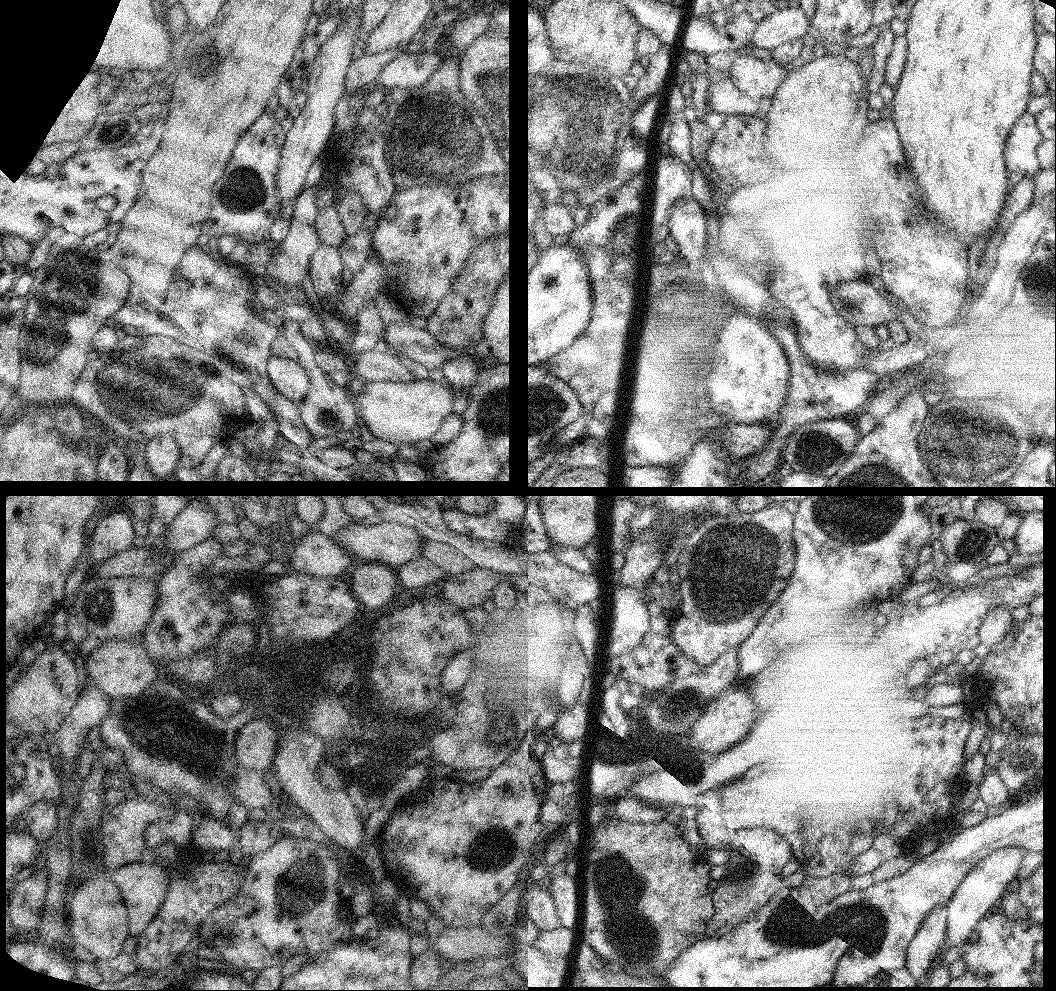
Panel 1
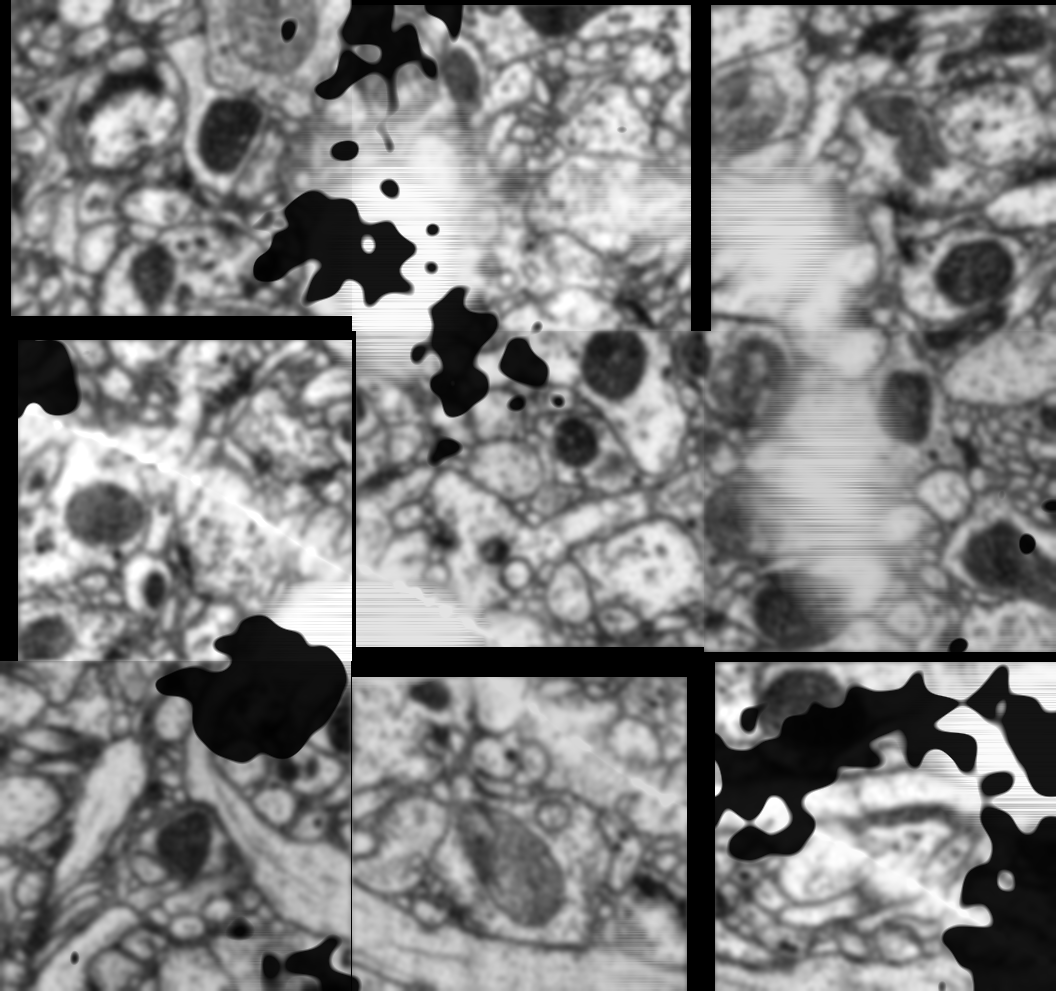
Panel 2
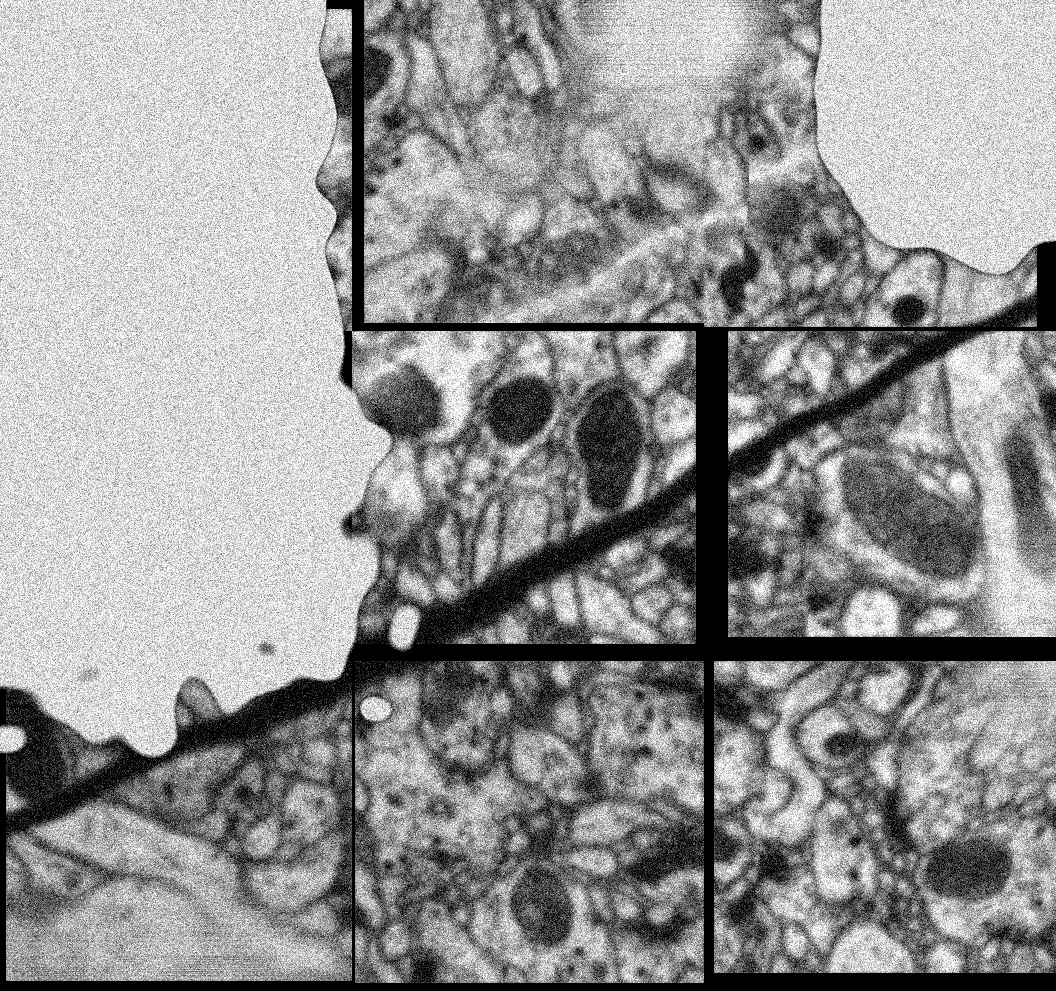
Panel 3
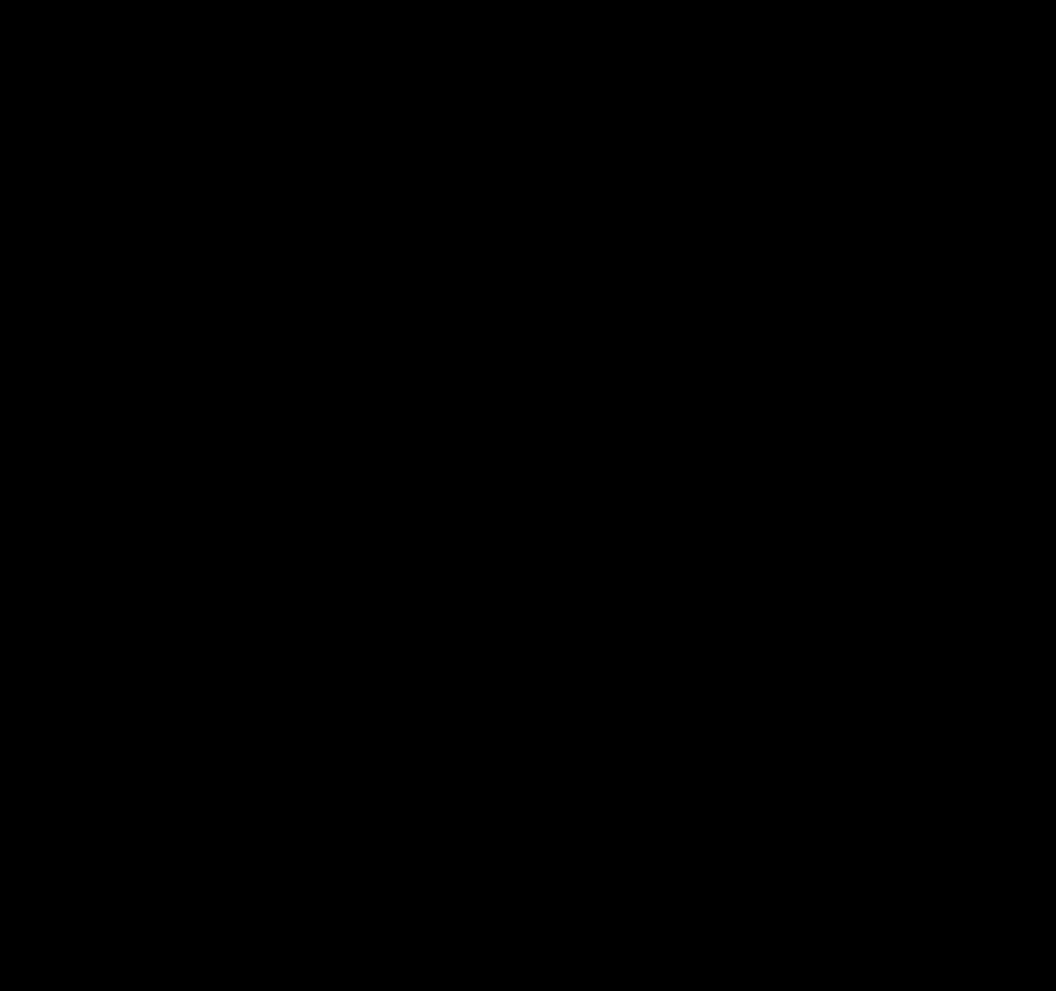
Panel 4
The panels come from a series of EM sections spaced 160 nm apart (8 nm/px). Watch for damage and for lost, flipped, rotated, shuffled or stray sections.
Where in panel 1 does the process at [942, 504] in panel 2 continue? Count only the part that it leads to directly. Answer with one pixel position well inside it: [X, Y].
[753, 77]

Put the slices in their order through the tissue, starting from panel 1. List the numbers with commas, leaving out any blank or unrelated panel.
1, 3, 2

